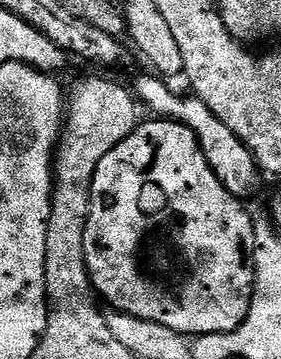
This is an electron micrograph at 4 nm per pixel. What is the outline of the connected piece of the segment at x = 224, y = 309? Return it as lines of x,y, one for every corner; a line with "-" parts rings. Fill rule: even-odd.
170,120
144,121
135,127
134,132
117,148
113,148
97,164
97,172
93,172
93,188
91,189
91,207
89,220
85,228
85,264
91,277
91,285
98,297
108,303
110,309
120,310
141,320
153,320
153,324
161,324
165,328
173,328
173,332
184,336
198,336
200,334
224,334
233,332
245,320
251,307
251,297
255,291
255,267
249,261
249,251
255,245
256,223
251,222
247,210
240,199
234,198
213,176
209,164
199,147
199,141
193,136
189,127

